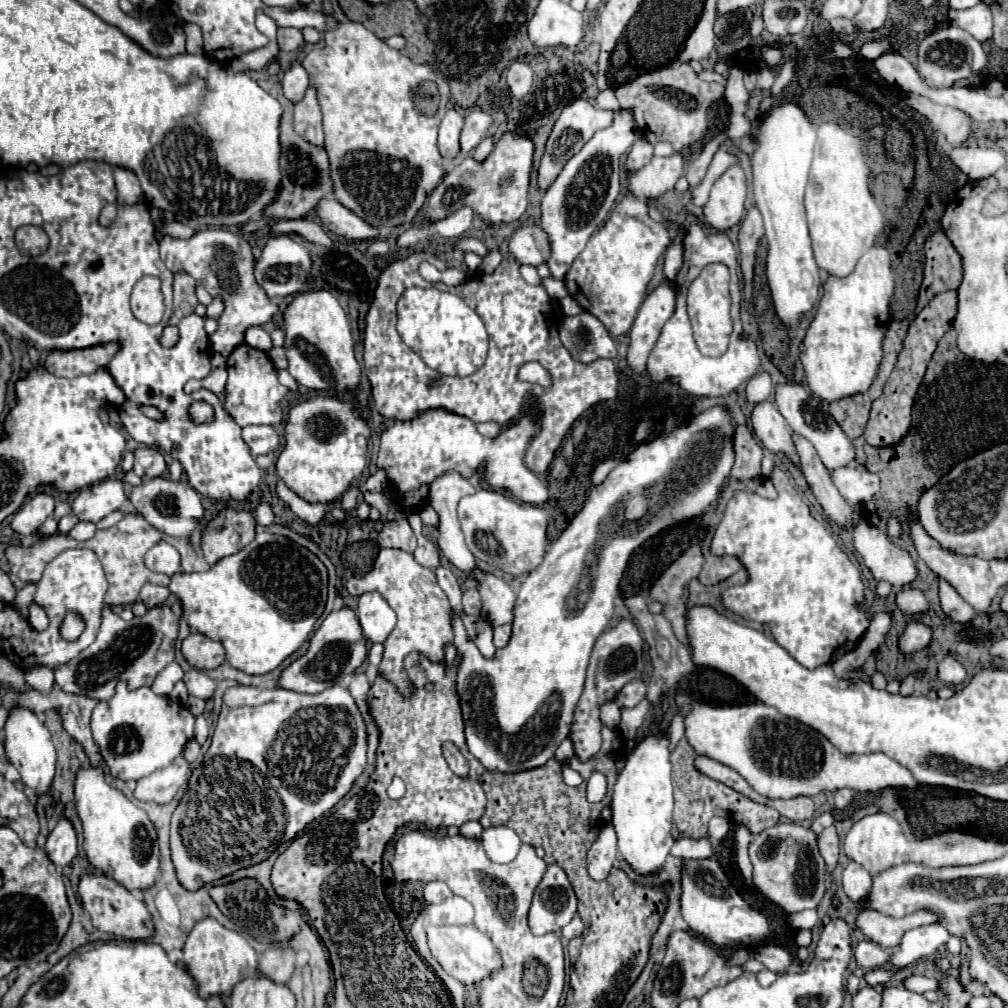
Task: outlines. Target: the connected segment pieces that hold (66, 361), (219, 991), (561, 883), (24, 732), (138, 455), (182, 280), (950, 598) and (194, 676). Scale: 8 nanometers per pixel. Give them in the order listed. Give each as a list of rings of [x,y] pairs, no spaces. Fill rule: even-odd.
[[[102,344],[94,348],[84,348],[84,350],[52,350],[46,356],[44,368],[54,374],[54,376],[64,376],[64,378],[76,378],[80,374],[92,374],[98,368],[104,368],[110,358],[116,354],[118,344]]]
[[[204,918],[194,924],[184,944],[184,964],[188,966],[190,974],[198,982],[198,992],[202,998],[208,996],[230,996],[232,986],[248,976],[254,976],[258,964],[256,950],[248,944],[244,936],[238,932],[222,926],[214,918]]]
[[[550,864],[542,882],[534,892],[528,914],[528,926],[536,936],[558,932],[576,914],[576,894],[566,872],[558,864]]]
[[[14,706],[8,714],[6,726],[4,726],[4,746],[6,746],[6,758],[10,764],[20,772],[20,778],[24,786],[40,792],[46,792],[52,784],[54,778],[54,768],[56,768],[56,750],[52,744],[50,730],[40,718],[24,706]]]
[[[136,448],[134,450],[134,472],[140,478],[156,478],[166,472],[164,456],[156,448]]]
[[[186,272],[174,274],[174,316],[178,320],[192,314],[198,304],[194,286],[196,286],[196,280],[192,276],[188,276]]]
[[[940,580],[940,604],[944,614],[948,614],[954,622],[970,622],[976,616],[974,608],[966,604],[946,580]]]
[[[192,668],[190,672],[184,674],[184,684],[188,686],[188,692],[192,696],[198,696],[204,700],[208,700],[216,688],[216,682],[204,670],[196,670],[196,668]]]

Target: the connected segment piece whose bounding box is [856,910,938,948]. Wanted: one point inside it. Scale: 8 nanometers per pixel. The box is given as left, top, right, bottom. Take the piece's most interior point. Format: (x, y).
(884, 930)

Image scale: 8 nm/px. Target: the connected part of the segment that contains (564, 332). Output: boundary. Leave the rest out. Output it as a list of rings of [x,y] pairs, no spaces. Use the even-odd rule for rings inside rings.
[[[588,312],[578,316],[566,316],[560,326],[560,340],[568,348],[574,360],[590,364],[598,358],[612,360],[616,356],[616,344],[598,318]]]

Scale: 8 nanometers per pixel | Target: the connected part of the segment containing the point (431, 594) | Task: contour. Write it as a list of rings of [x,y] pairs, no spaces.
[[[384,548],[378,552],[374,568],[364,576],[352,576],[346,582],[346,588],[352,596],[360,596],[368,590],[380,592],[392,610],[398,614],[398,626],[384,642],[384,658],[380,662],[380,672],[392,680],[402,694],[410,694],[410,680],[404,672],[404,656],[412,650],[424,652],[430,660],[444,660],[444,644],[454,638],[450,626],[450,604],[444,590],[438,586],[436,576],[430,568],[424,568],[414,560],[414,554],[404,550]]]

